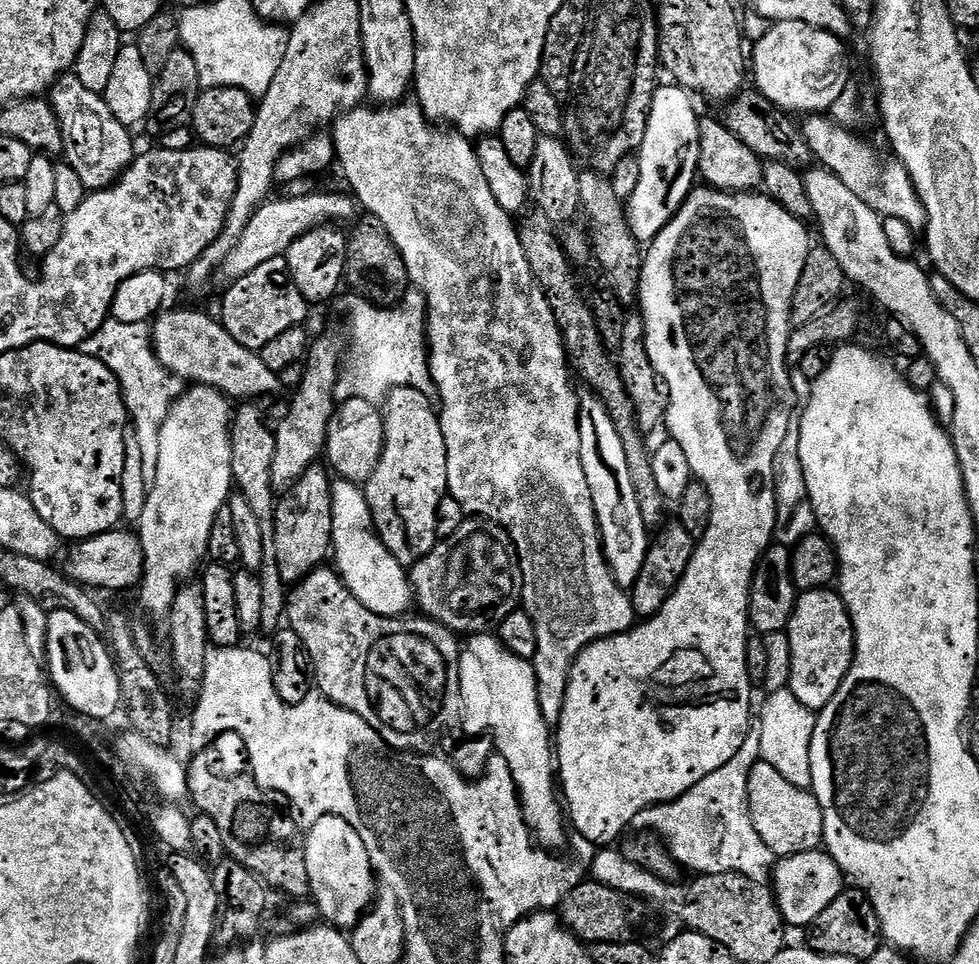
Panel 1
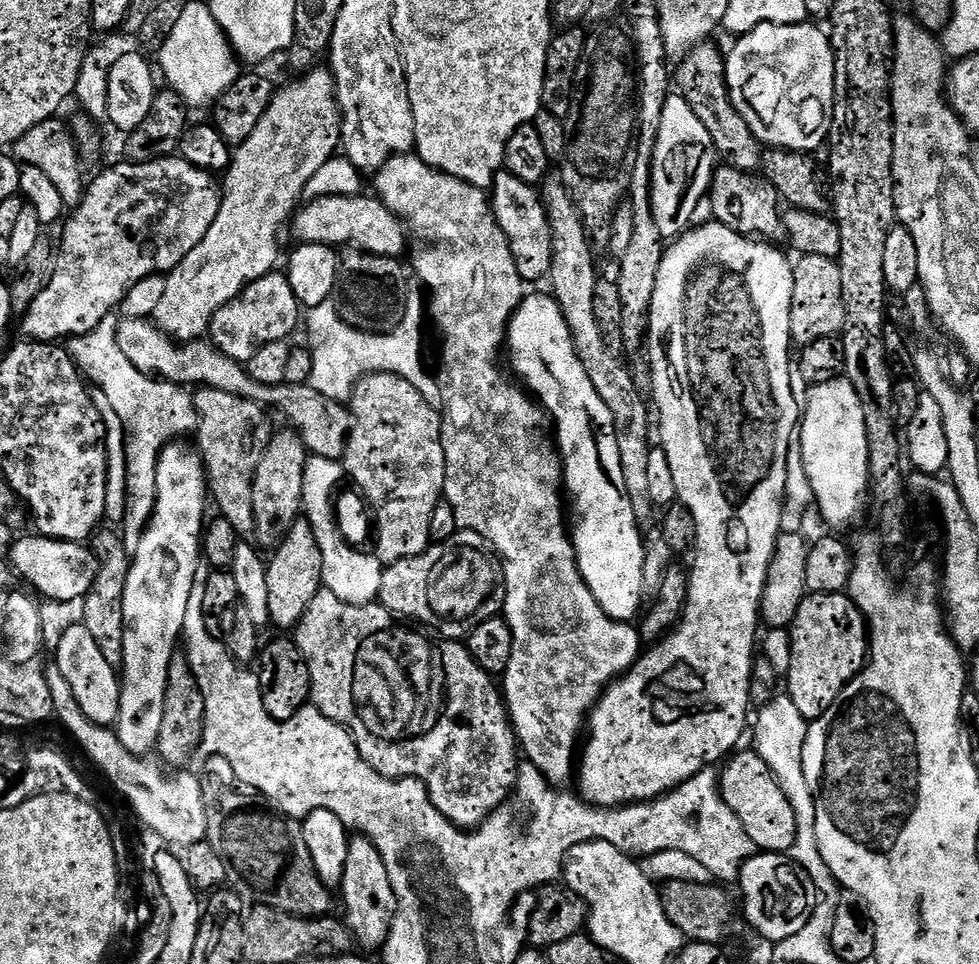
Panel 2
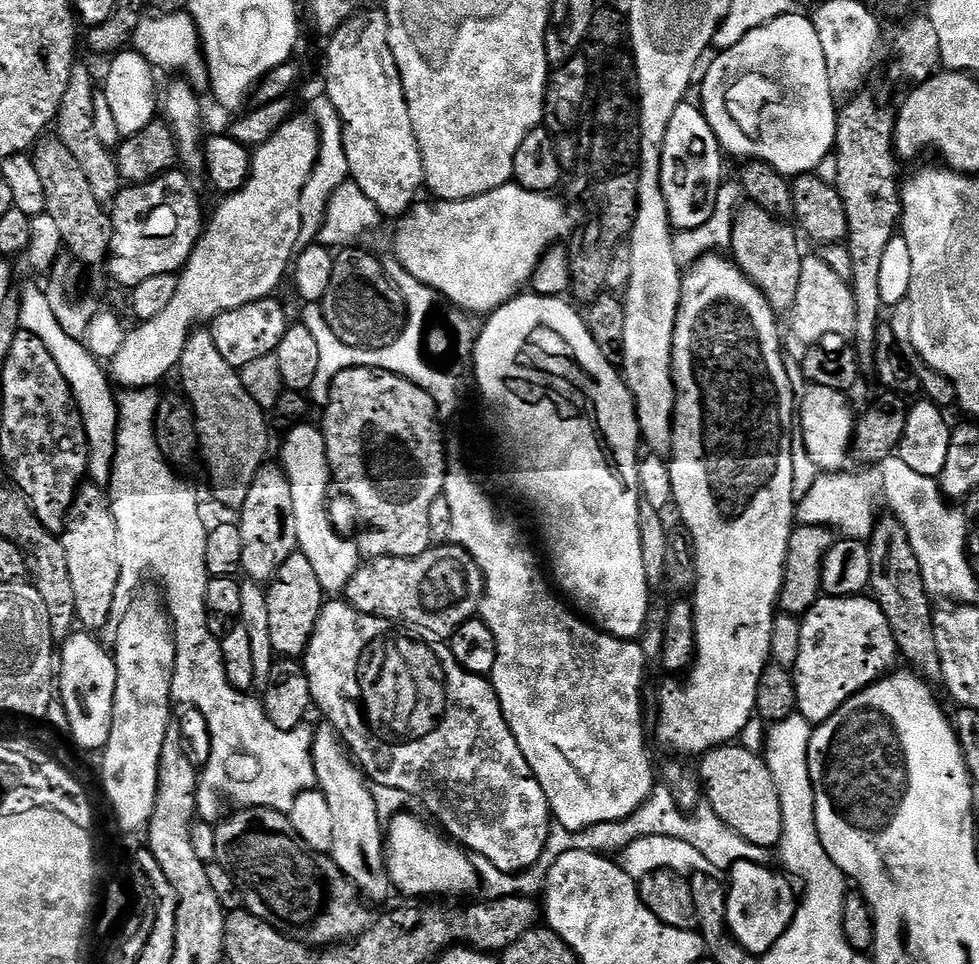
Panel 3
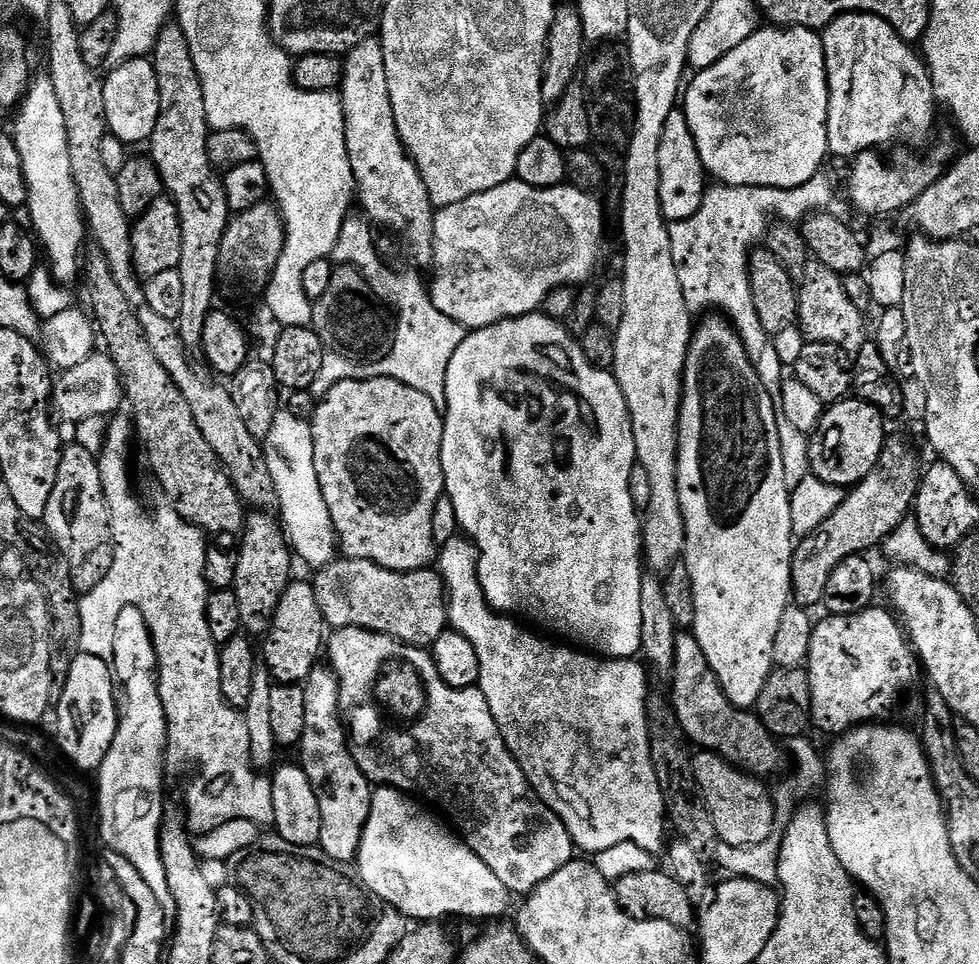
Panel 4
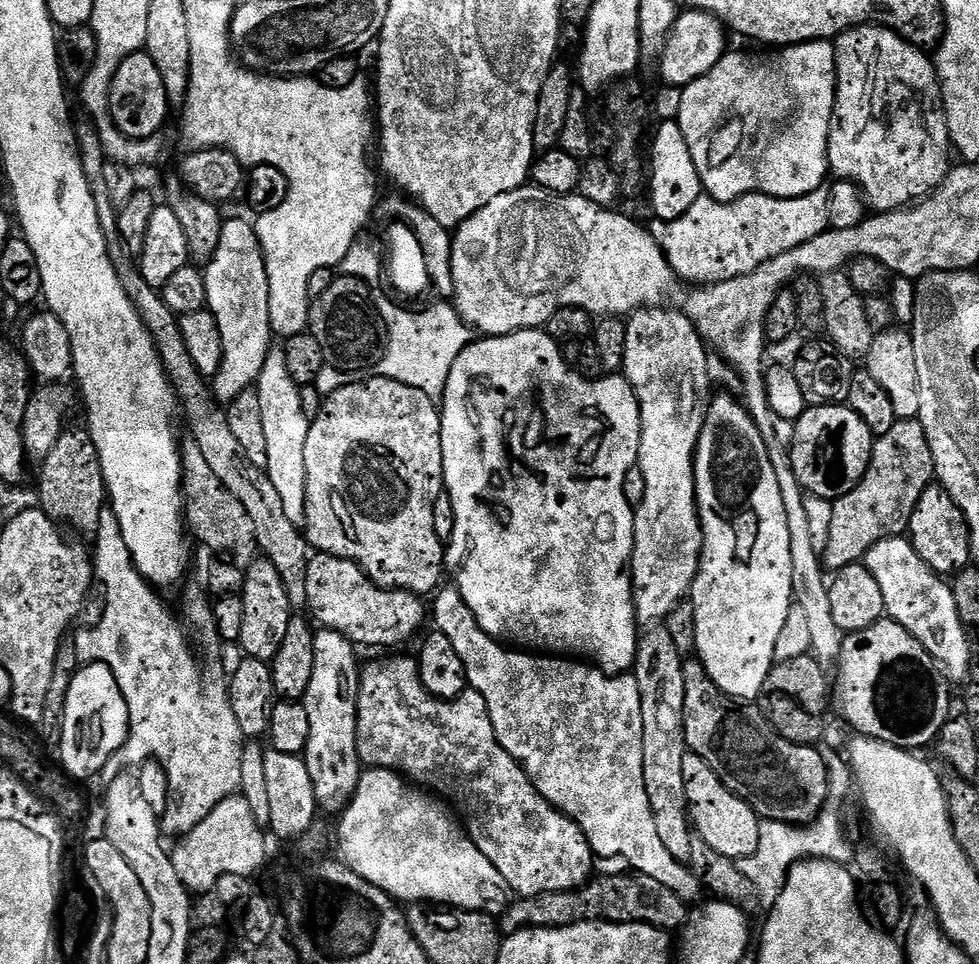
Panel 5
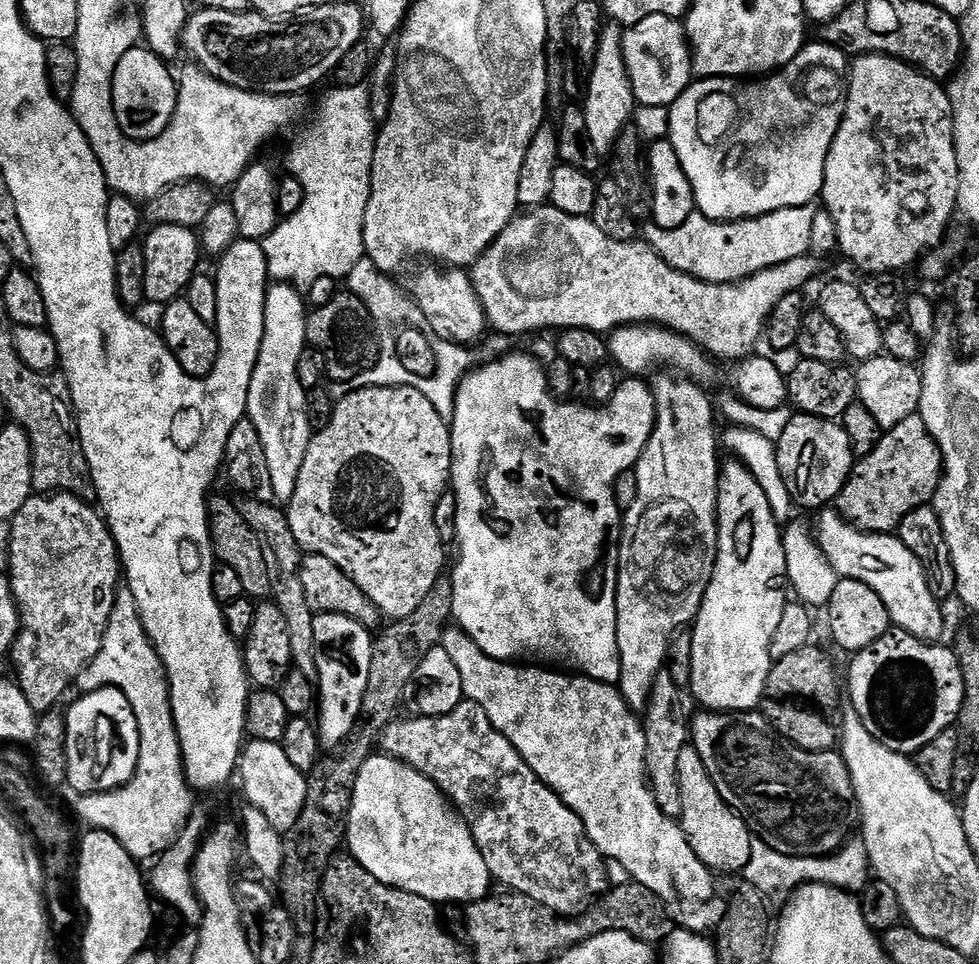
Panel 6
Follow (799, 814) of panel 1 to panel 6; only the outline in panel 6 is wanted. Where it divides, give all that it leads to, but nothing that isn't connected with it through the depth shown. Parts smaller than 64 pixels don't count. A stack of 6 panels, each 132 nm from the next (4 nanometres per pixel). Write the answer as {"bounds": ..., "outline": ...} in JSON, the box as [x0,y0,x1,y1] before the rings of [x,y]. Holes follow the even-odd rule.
{"bounds":[678,747,754,874],"outline":[[[686,747],[678,757],[678,786],[682,790],[682,814],[678,823],[684,829],[690,850],[716,874],[740,874],[751,862],[754,833],[747,819],[733,810],[718,794],[698,750]]]}

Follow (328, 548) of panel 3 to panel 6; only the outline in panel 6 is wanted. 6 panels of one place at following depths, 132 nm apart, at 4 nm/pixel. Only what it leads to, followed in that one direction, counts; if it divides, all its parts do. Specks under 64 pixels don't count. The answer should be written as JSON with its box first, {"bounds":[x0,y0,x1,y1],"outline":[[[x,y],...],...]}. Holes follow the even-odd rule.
{"bounds":[246,282,314,502],"outline":[[[283,282],[273,283],[269,287],[262,350],[258,350],[254,378],[250,378],[246,416],[254,422],[258,438],[262,438],[266,463],[270,469],[270,482],[274,486],[276,500],[280,502],[294,498],[298,470],[302,470],[302,458],[306,458],[308,443],[314,435],[307,422],[306,391],[298,380],[298,362],[308,344],[309,311],[301,289]]]}

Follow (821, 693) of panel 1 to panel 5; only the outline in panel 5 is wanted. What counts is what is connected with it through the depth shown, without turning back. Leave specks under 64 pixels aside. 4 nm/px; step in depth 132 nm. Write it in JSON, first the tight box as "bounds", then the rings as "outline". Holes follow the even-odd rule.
{"bounds":[834,618,953,750],"outline":[[[891,618],[874,622],[866,630],[849,632],[842,642],[842,650],[835,680],[834,700],[840,703],[840,712],[844,720],[853,729],[853,733],[881,740],[895,748],[920,750],[935,741],[936,735],[953,711],[952,700],[948,697],[950,681],[931,654],[900,623]]]}

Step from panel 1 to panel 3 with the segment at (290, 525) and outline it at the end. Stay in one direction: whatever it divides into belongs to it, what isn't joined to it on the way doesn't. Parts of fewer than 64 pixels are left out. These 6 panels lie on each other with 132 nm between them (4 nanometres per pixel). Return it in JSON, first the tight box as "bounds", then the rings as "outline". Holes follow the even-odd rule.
{"bounds":[267,551,326,658],"outline":[[[296,551],[278,566],[278,574],[267,585],[267,612],[270,618],[271,645],[280,658],[300,658],[308,649],[314,626],[318,626],[320,611],[326,603],[326,593],[318,574],[306,554]]]}

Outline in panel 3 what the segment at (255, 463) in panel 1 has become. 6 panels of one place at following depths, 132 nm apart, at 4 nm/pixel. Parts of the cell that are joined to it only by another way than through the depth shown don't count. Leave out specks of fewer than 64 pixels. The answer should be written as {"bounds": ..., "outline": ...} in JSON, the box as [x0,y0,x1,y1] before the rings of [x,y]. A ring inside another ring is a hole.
{"bounds":[178,327,269,510],"outline":[[[197,327],[188,335],[188,341],[182,350],[182,358],[178,365],[179,372],[180,384],[188,395],[186,400],[192,409],[192,419],[196,421],[198,456],[199,459],[204,459],[204,468],[212,479],[212,492],[222,507],[238,510],[246,502],[246,494],[250,494],[254,474],[258,474],[258,470],[269,459],[269,417],[265,409],[260,408],[258,402],[250,398],[250,394],[246,394],[239,371],[232,368],[230,362],[226,362],[226,358],[222,358],[218,346],[214,346],[214,338],[207,327]]]}

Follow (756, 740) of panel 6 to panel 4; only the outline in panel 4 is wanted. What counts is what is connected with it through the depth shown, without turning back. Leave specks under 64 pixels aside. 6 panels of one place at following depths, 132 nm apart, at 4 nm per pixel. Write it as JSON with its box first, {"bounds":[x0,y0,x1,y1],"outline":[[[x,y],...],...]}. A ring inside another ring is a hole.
{"bounds":[670,630,782,778],"outline":[[[680,630],[676,633],[674,642],[674,666],[670,677],[672,692],[670,691],[670,703],[673,714],[680,724],[685,737],[691,743],[696,743],[697,749],[705,752],[716,752],[721,758],[730,762],[736,768],[741,768],[743,772],[749,773],[757,778],[772,778],[781,771],[780,756],[782,748],[777,737],[771,736],[766,730],[766,726],[756,715],[755,711],[746,708],[736,708],[730,702],[730,698],[722,690],[702,646],[698,642],[695,631]]]}

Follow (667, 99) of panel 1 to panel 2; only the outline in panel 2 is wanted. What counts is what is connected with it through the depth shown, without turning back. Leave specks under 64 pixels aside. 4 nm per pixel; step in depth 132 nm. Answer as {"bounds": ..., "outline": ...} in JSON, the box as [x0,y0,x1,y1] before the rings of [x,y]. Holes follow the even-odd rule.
{"bounds":[652,94,718,238],"outline":[[[679,94],[669,95],[666,110],[662,110],[662,126],[658,130],[658,142],[652,159],[652,209],[654,218],[658,222],[658,230],[662,230],[665,238],[679,238],[693,227],[692,219],[700,208],[700,203],[705,203],[712,186],[712,176],[718,167],[718,153],[716,144],[710,138],[710,130],[702,126],[698,114],[684,97]]]}

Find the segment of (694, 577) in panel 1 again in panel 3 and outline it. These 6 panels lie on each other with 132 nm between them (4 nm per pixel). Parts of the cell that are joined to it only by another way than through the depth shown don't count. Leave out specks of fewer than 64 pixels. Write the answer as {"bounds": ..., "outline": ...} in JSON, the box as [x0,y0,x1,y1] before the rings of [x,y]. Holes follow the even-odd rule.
{"bounds":[660,254,798,754],"outline":[[[705,254],[695,261],[692,269],[683,273],[680,281],[680,305],[678,306],[678,316],[674,326],[674,340],[672,342],[672,381],[676,387],[676,414],[672,418],[672,450],[670,453],[670,482],[672,483],[672,498],[675,511],[680,511],[683,527],[690,530],[692,535],[692,545],[696,547],[696,568],[698,569],[698,583],[694,593],[694,607],[696,610],[696,655],[690,671],[683,678],[668,678],[668,681],[660,688],[660,740],[668,748],[673,748],[673,753],[684,754],[680,752],[697,752],[703,754],[709,752],[711,748],[728,746],[733,743],[732,740],[751,720],[754,720],[756,710],[756,695],[758,694],[758,678],[762,678],[762,670],[768,667],[770,663],[770,638],[772,637],[772,623],[776,621],[778,615],[778,601],[780,599],[780,587],[784,577],[784,563],[786,562],[786,550],[790,542],[790,534],[794,527],[794,482],[792,481],[792,434],[794,431],[794,409],[797,407],[798,400],[794,395],[792,397],[792,380],[788,377],[788,368],[784,365],[784,356],[780,353],[780,328],[776,325],[778,314],[766,302],[764,296],[756,286],[742,274],[740,267],[724,254]]]}

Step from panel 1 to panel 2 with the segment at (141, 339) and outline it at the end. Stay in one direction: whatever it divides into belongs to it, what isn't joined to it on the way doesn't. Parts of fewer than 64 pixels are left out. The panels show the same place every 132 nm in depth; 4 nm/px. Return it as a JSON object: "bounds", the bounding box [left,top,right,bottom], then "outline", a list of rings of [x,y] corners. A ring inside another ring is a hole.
{"bounds":[71,322,200,546],"outline":[[[112,322],[100,324],[94,331],[87,332],[85,336],[77,336],[71,341],[71,355],[74,357],[77,368],[93,385],[104,391],[104,396],[112,406],[115,419],[124,426],[124,453],[126,454],[126,518],[122,525],[122,539],[125,545],[135,546],[140,536],[147,528],[152,511],[158,498],[158,462],[162,450],[167,444],[184,438],[187,432],[195,433],[200,427],[196,397],[187,387],[170,384],[166,380],[153,378],[148,373],[138,370],[126,354],[122,354],[122,346],[116,337],[117,325]]]}

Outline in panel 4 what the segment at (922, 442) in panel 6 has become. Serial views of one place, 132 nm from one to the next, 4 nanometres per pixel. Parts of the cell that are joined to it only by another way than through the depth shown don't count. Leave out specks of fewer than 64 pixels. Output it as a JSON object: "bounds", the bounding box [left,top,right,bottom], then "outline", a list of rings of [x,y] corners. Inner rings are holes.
{"bounds":[791,439,922,610],"outline":[[[885,439],[884,449],[870,474],[861,480],[845,495],[844,500],[832,514],[818,526],[809,536],[803,537],[792,549],[792,594],[791,599],[809,610],[816,610],[823,605],[826,594],[826,582],[830,582],[830,574],[838,566],[838,562],[846,562],[846,558],[871,553],[871,548],[883,545],[889,535],[904,519],[910,516],[916,503],[916,491],[920,488],[922,463],[916,452],[904,440]]]}

